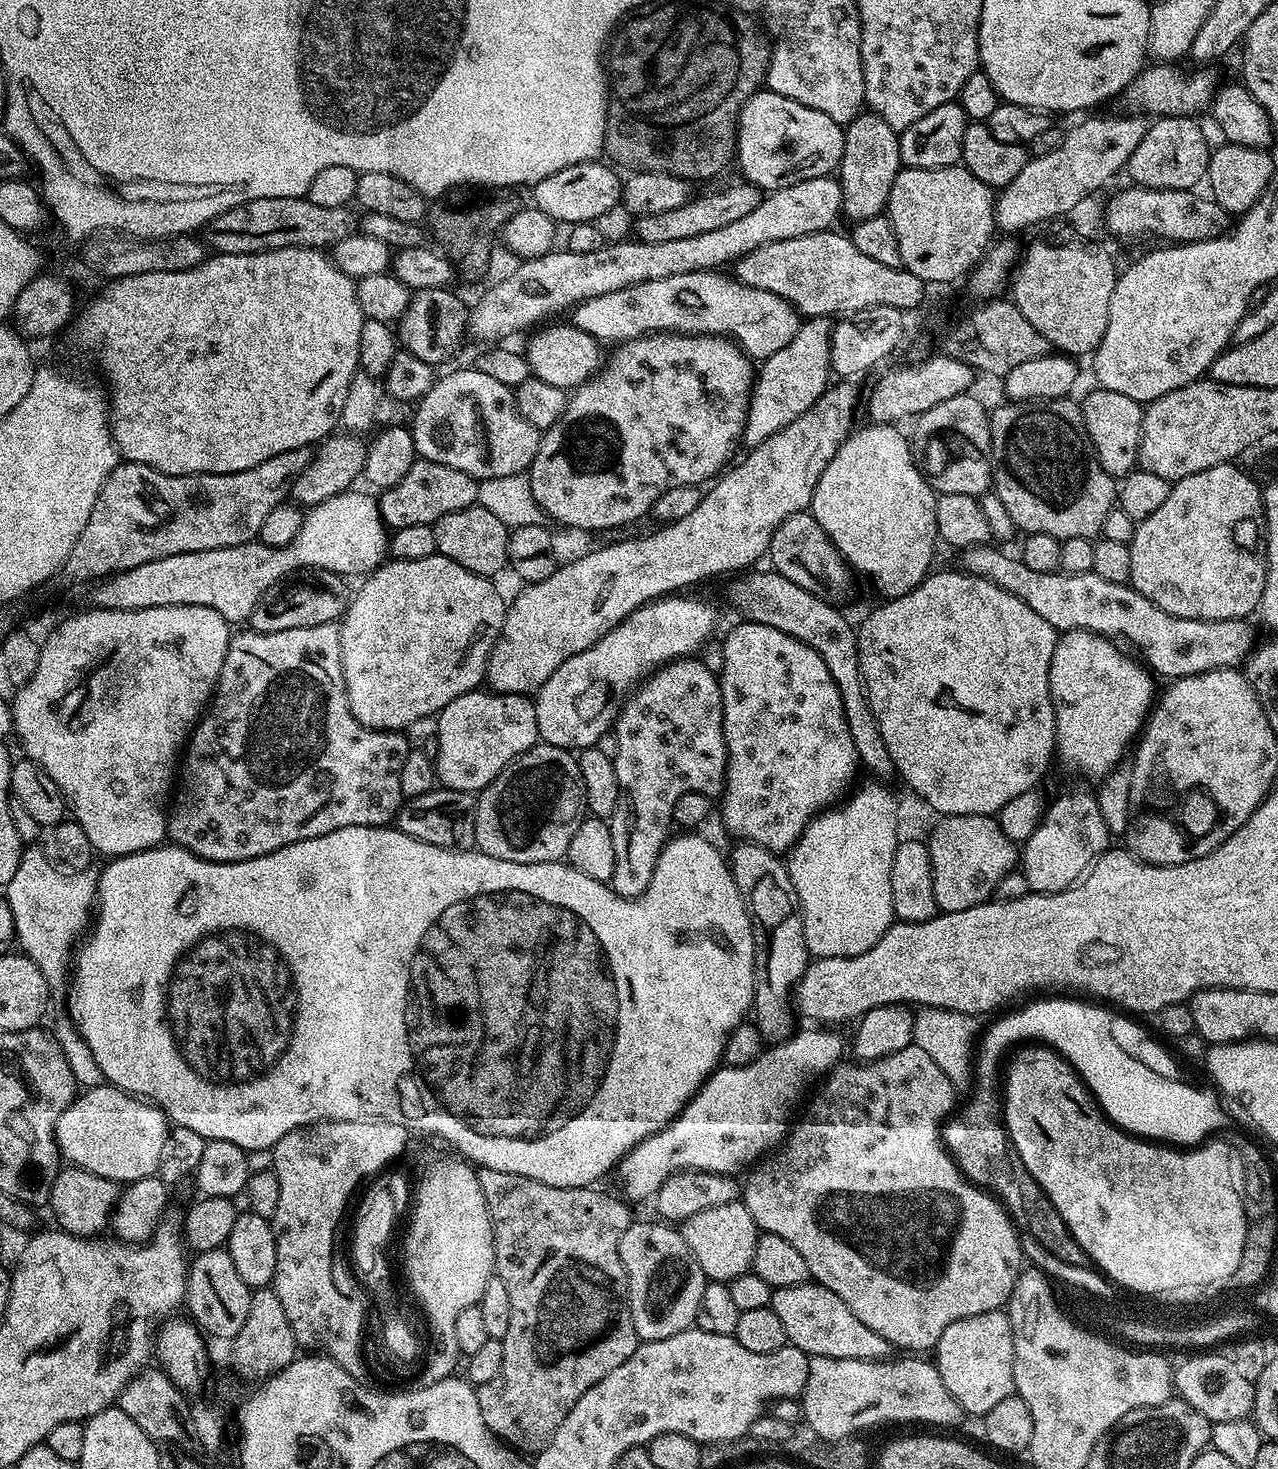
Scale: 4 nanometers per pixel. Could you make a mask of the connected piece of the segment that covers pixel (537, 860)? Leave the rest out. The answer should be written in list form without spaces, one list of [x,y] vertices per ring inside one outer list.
[[[537,743],[536,747],[506,765],[479,793],[476,802],[475,847],[488,856],[519,864],[551,864],[568,855],[570,838],[589,815],[586,786],[582,782],[580,761],[569,749]]]

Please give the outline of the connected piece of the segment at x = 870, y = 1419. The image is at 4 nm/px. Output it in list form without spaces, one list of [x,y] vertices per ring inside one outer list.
[[[813,1356],[808,1361],[808,1381],[802,1393],[802,1420],[806,1425],[809,1424],[816,1436],[821,1441],[825,1440],[844,1440],[845,1438],[855,1437],[860,1434],[863,1428],[872,1428],[875,1424],[888,1424],[891,1420],[913,1420],[916,1424],[956,1424],[962,1417],[960,1403],[946,1390],[946,1382],[942,1382],[940,1372],[935,1363],[928,1358],[908,1358],[912,1360],[896,1360],[897,1358],[885,1358],[883,1360],[859,1360],[858,1358],[826,1358],[825,1356]]]

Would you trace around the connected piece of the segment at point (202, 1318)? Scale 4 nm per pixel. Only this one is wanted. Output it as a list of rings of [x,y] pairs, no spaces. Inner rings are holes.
[[[223,1248],[197,1252],[191,1257],[188,1266],[188,1285],[186,1286],[187,1315],[194,1321],[196,1327],[203,1330],[209,1337],[217,1336],[224,1342],[231,1342],[242,1330],[246,1322],[246,1314],[250,1314],[250,1298],[253,1289],[234,1270],[234,1262],[230,1254]]]

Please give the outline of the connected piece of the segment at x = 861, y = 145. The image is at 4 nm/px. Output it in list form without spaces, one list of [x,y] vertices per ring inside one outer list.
[[[865,110],[853,118],[844,128],[844,157],[838,165],[840,189],[844,195],[843,215],[848,215],[852,222],[881,215],[887,209],[890,190],[901,167],[900,137],[896,131],[886,126],[886,122],[882,122],[882,118],[878,118],[870,110]]]

